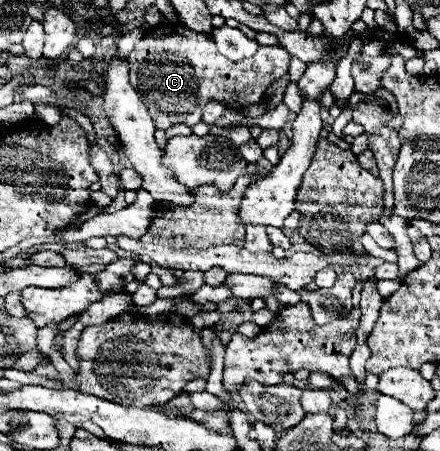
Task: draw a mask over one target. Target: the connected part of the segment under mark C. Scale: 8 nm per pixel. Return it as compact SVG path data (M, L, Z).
M171 22L161 26L157 30L157 36L169 36L169 32L179 32L179 38L183 38L183 42L187 38L187 52L183 52L181 60L171 60L169 56L145 60L145 52L133 54L133 58L129 58L131 84L141 94L141 100L147 104L157 130L167 130L173 124L195 126L197 122L201 122L201 112L207 102L219 102L227 108L239 110L251 104L259 104L265 98L267 88L289 68L291 56L281 46L261 46L255 56L231 62L229 58L219 54L213 38L209 40L209 34L183 28L181 22Z

